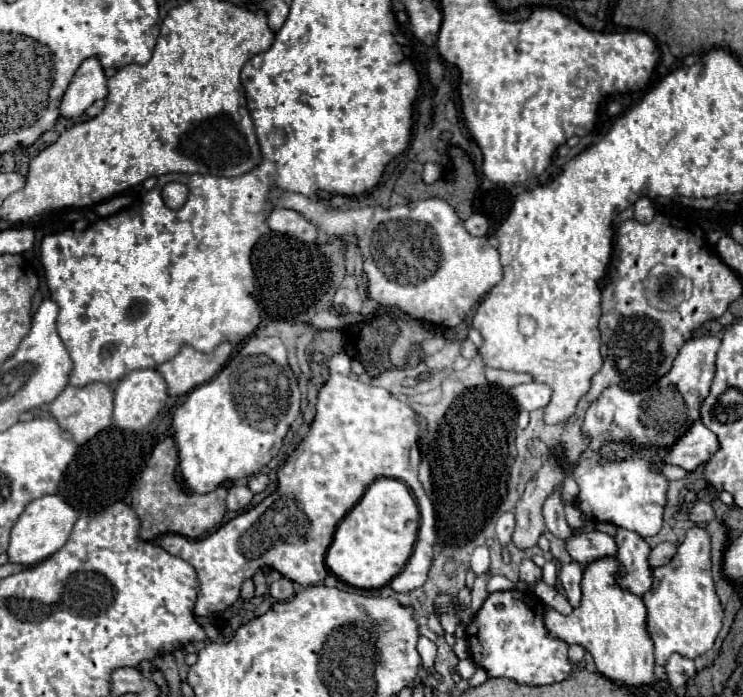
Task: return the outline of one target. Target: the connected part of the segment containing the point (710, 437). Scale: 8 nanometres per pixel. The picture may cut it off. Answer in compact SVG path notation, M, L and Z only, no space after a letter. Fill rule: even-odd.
M697 420L691 430L679 438L671 448L659 450L659 456L665 464L675 464L685 470L695 470L697 466L705 464L715 452L719 450L717 436L705 428L701 420Z

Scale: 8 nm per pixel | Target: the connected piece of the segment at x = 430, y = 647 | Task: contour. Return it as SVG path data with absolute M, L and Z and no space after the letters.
M419 638L417 650L419 650L419 654L421 654L423 666L425 666L427 670L431 670L431 668L433 668L435 654L437 654L437 646L435 646L435 642L431 642L431 640L427 640L427 638Z

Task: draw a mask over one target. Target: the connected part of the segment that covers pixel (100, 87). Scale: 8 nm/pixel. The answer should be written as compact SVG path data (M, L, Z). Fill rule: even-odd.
M87 58L73 74L63 100L59 104L59 118L81 116L95 100L107 96L107 78L97 58Z

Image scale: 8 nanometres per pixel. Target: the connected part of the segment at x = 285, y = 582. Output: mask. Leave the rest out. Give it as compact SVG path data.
M281 578L281 580L277 580L277 582L271 584L269 594L271 594L275 600L289 600L289 598L295 594L293 582L291 582L289 578Z

